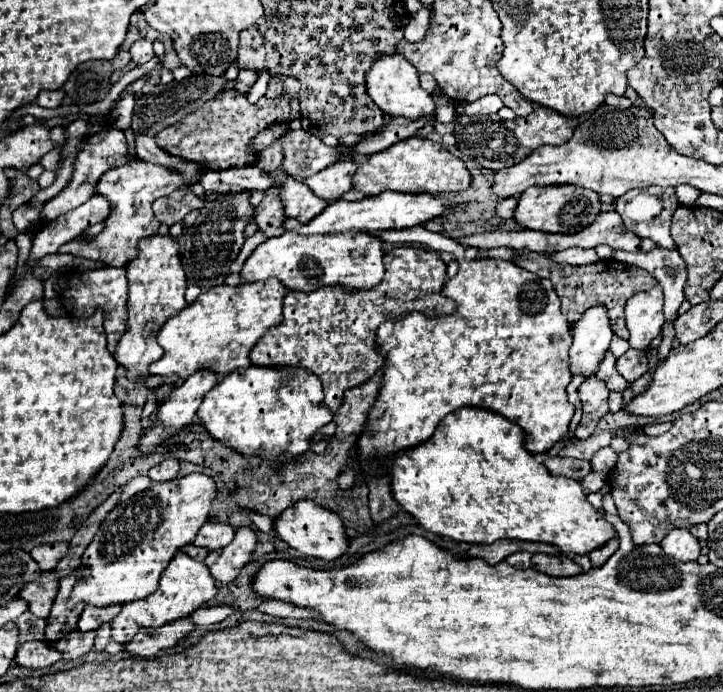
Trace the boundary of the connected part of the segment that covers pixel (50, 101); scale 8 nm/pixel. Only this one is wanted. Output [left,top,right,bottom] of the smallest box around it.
[36,90,64,108]

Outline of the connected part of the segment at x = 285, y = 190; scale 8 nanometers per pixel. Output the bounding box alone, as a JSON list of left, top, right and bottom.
[276,178,328,224]

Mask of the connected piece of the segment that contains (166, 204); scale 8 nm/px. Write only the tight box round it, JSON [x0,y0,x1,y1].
[152,188,204,226]

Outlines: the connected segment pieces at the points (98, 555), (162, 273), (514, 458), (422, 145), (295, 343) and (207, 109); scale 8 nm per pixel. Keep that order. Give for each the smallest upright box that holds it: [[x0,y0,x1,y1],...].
[[68,474,216,608],[114,234,188,380],[392,408,616,556],[352,138,470,196],[250,248,456,412],[156,90,290,172]]

